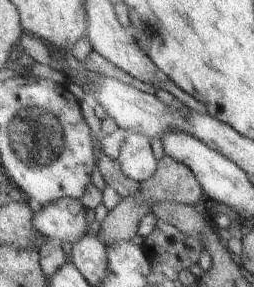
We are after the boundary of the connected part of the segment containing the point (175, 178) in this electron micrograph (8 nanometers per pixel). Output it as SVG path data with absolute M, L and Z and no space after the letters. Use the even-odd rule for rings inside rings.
M167 156L157 161L154 174L149 179L140 182L139 185L137 192L122 196L118 206L110 210L102 221L100 231L96 237L106 247L113 242L131 242L131 239L137 234L137 228L142 217L151 212L151 208L155 204L167 202L194 206L205 193L198 184L194 173L186 165Z

